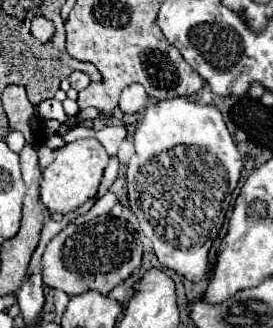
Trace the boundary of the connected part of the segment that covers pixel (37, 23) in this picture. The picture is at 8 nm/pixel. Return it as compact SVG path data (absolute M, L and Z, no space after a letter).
M35 16L31 22L31 33L40 42L47 42L53 36L53 24L43 16Z

